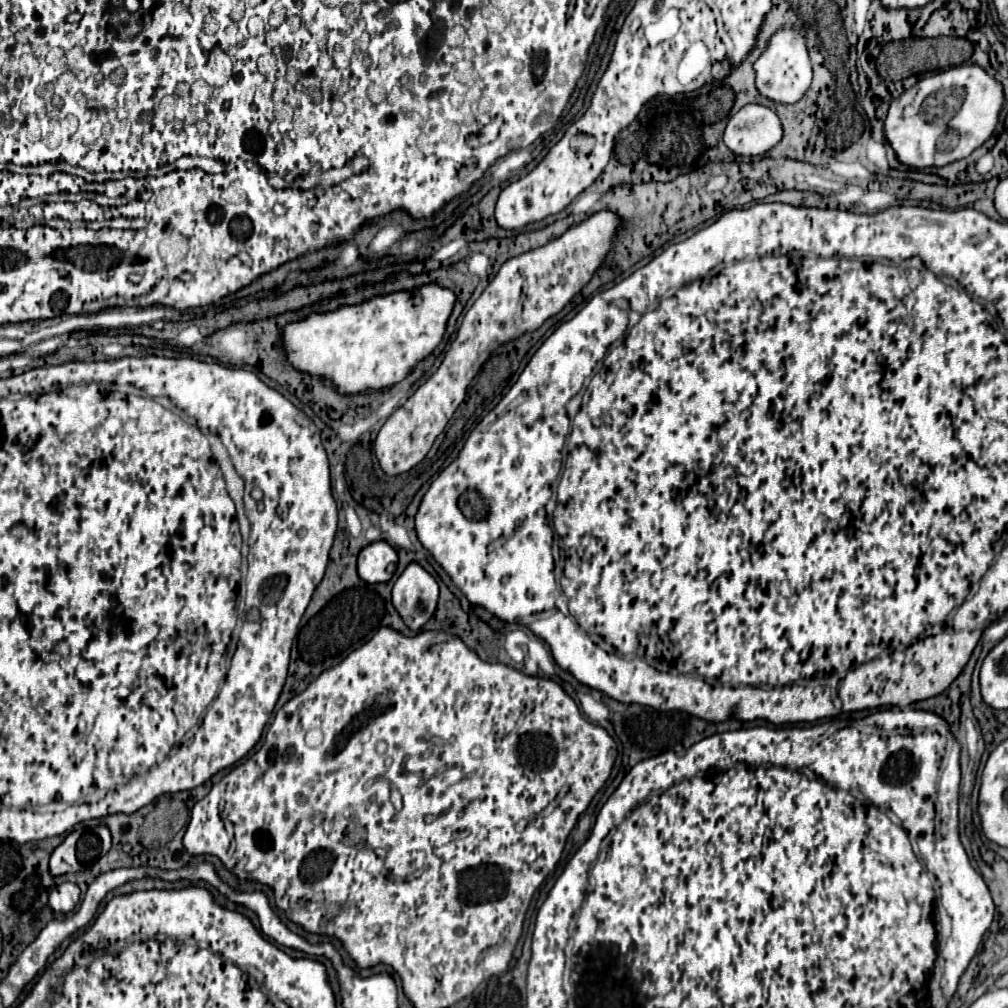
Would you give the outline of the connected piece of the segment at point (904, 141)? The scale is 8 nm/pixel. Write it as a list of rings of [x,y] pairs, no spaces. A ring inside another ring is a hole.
[[[964,63],[960,67],[952,67],[940,73],[932,73],[924,79],[920,79],[912,89],[904,91],[898,99],[894,99],[890,103],[888,115],[884,119],[884,137],[888,141],[888,145],[894,149],[896,159],[912,169],[926,169],[926,167],[944,167],[948,163],[960,161],[964,157],[968,157],[974,149],[978,149],[986,139],[990,139],[990,135],[994,133],[996,125],[998,125],[998,115],[1004,107],[1004,93],[1002,93],[1002,85],[990,77],[984,69]],[[954,129],[956,133],[956,147],[954,149],[938,149],[938,139],[948,131]]]

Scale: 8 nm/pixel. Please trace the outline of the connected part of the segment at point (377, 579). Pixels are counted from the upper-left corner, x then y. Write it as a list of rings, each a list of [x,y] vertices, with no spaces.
[[[376,541],[358,553],[358,575],[366,583],[384,583],[394,575],[396,563],[396,551],[386,541]]]

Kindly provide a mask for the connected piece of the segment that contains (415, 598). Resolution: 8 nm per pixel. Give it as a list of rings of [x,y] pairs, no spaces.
[[[410,563],[392,587],[392,603],[412,631],[418,631],[434,615],[436,601],[438,585],[418,563]]]

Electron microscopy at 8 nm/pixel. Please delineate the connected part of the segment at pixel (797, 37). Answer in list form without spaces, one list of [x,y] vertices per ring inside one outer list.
[[[792,25],[774,31],[774,35],[768,39],[764,53],[754,63],[754,75],[756,75],[754,83],[760,95],[776,103],[796,103],[812,83],[812,67],[806,49],[806,37],[802,35],[802,31]]]

